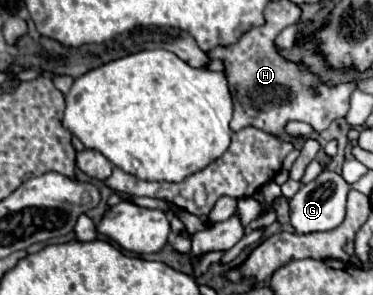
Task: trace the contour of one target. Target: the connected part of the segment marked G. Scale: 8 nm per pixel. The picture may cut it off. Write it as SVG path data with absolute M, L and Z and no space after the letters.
M324 171L316 181L302 185L300 191L290 199L290 223L296 229L296 233L306 235L314 231L332 231L344 221L346 213L346 195L350 191L350 185L332 171Z

